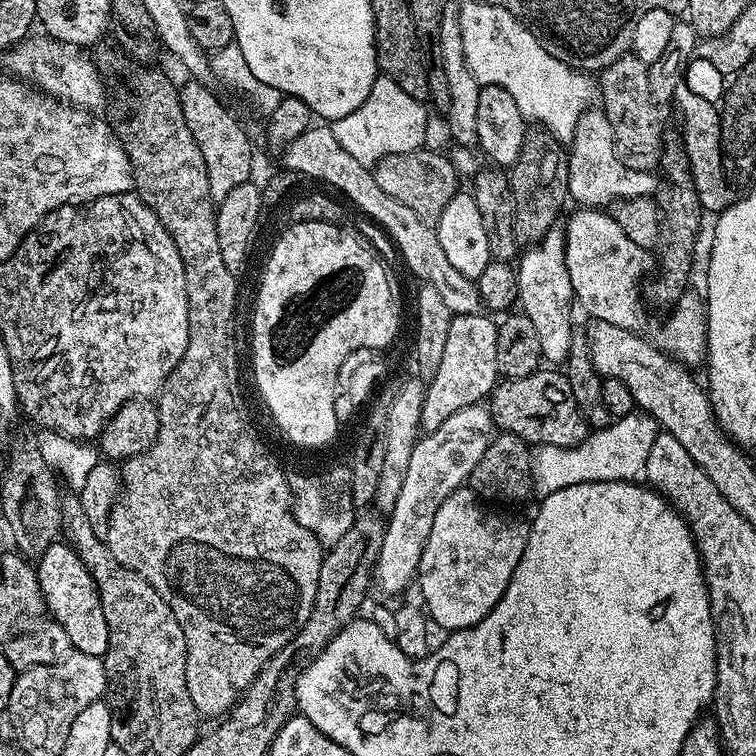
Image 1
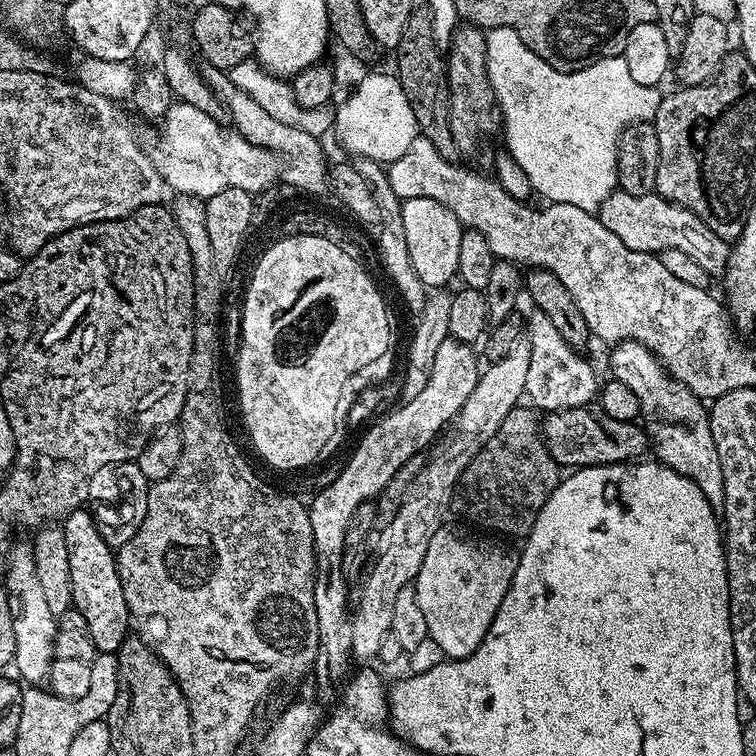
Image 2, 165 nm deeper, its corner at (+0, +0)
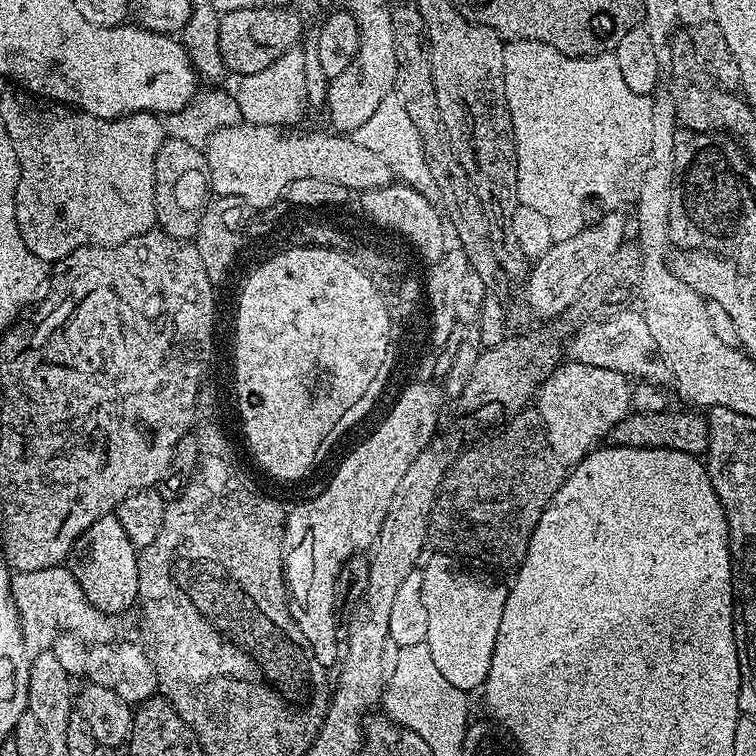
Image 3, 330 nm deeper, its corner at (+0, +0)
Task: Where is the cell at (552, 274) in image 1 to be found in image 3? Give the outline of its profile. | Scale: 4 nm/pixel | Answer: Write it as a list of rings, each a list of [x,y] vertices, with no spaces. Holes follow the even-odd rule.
[[[564,362],[557,366],[553,372],[550,373],[547,380],[540,384],[538,389],[538,400],[539,398],[540,404],[538,403],[538,411],[542,418],[542,422],[544,423],[544,429],[548,431],[548,441],[554,450],[554,454],[566,466],[575,466],[579,464],[589,452],[593,451],[593,449],[603,441],[600,440],[603,436],[607,437],[612,429],[615,428],[616,424],[625,420],[632,412],[632,384],[630,383],[629,377],[622,375],[620,372],[615,372],[614,370],[606,370],[605,368],[599,368],[598,366],[586,366],[585,364],[578,364],[575,362]]]

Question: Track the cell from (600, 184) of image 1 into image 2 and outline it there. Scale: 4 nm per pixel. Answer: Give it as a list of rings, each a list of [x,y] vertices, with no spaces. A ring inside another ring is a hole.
[[[614,191],[606,198],[606,202],[602,202],[598,215],[602,226],[606,226],[610,234],[622,238],[630,250],[653,254],[662,250],[682,250],[682,254],[690,254],[690,258],[694,258],[694,262],[698,262],[698,266],[702,266],[710,278],[723,277],[724,270],[728,267],[729,241],[718,238],[718,234],[714,234],[714,230],[710,230],[710,226],[706,226],[698,214],[655,192],[635,196]]]

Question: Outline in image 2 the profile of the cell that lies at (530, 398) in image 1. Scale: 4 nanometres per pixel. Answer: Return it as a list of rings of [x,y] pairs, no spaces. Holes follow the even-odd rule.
[[[599,406],[567,408],[561,412],[547,413],[542,420],[542,431],[550,454],[557,464],[568,470],[593,468],[599,464],[636,462],[650,448],[648,433],[637,421],[618,422],[618,418],[610,418],[610,414],[603,412]]]

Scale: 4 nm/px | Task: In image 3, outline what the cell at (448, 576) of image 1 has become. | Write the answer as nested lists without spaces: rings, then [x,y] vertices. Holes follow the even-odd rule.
[[[432,554],[422,571],[422,602],[426,602],[430,654],[446,682],[464,693],[476,691],[483,685],[493,661],[494,642],[498,626],[502,623],[502,610],[506,610],[508,588],[479,580],[455,556]]]

